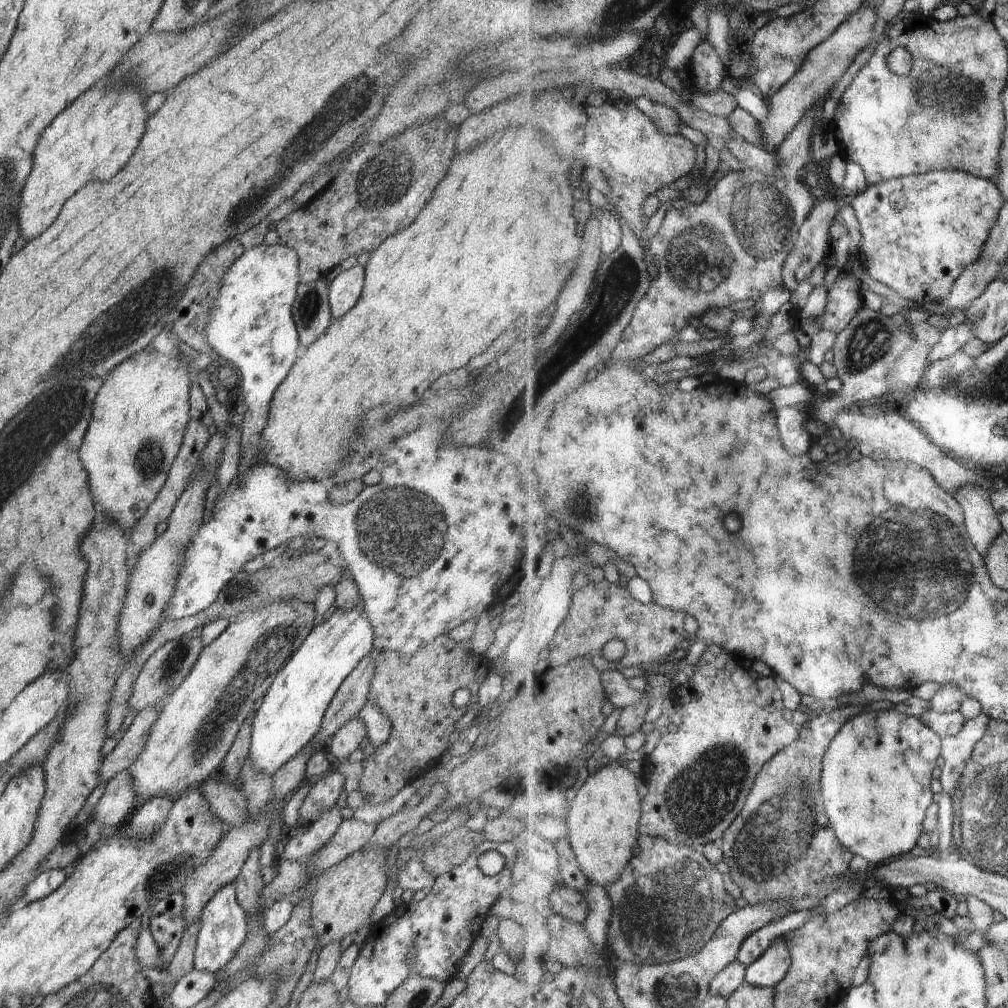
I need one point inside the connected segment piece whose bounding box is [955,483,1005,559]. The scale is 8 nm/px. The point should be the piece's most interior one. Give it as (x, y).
(984, 524)

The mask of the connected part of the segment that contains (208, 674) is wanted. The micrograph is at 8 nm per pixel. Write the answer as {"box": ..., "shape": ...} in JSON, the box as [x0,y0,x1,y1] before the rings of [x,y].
{"box":[128,599,316,801],"shape":[[[295,599],[276,602],[263,610],[242,612],[233,617],[230,626],[203,648],[193,670],[168,697],[148,732],[140,757],[128,769],[136,800],[150,801],[158,796],[175,799],[187,789],[200,787],[202,782],[218,773],[242,724],[256,710],[280,670],[315,628],[316,616],[312,603]]]}

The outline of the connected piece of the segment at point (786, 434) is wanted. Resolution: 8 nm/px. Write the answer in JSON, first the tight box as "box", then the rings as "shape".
{"box":[778,406,812,455],"shape":[[[788,406],[778,410],[778,427],[786,450],[793,452],[794,455],[811,452],[812,435],[809,434],[808,420],[800,407]]]}

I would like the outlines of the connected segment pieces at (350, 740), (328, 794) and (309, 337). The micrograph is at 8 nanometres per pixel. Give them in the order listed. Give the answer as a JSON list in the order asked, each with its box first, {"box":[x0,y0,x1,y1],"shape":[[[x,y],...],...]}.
[{"box":[326,716,365,763],"shape":[[[357,716],[356,719],[351,719],[347,724],[344,724],[342,729],[333,735],[326,752],[334,760],[334,763],[344,762],[354,751],[360,748],[365,734],[365,725]]]},{"box":[293,767,344,831],"shape":[[[335,767],[324,777],[313,781],[312,788],[300,808],[300,817],[293,831],[303,831],[309,824],[316,823],[323,813],[336,806],[344,784],[344,776],[336,771]]]},{"box":[291,278,334,350],"shape":[[[324,278],[298,284],[291,314],[301,350],[313,344],[334,320],[328,292],[328,282]]]}]

